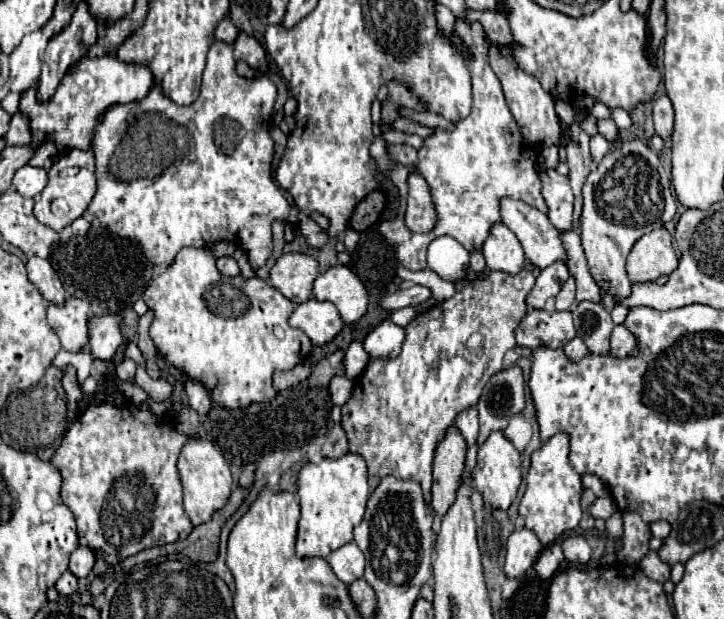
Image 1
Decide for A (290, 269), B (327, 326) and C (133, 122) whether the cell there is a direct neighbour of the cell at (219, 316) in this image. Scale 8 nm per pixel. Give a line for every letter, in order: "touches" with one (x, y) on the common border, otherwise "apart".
A: touches (280, 292)
B: touches (298, 328)
C: touches (188, 246)

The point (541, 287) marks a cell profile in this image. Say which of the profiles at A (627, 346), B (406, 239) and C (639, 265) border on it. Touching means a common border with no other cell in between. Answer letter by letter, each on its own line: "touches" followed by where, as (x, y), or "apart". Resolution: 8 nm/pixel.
A: apart
B: apart
C: apart

